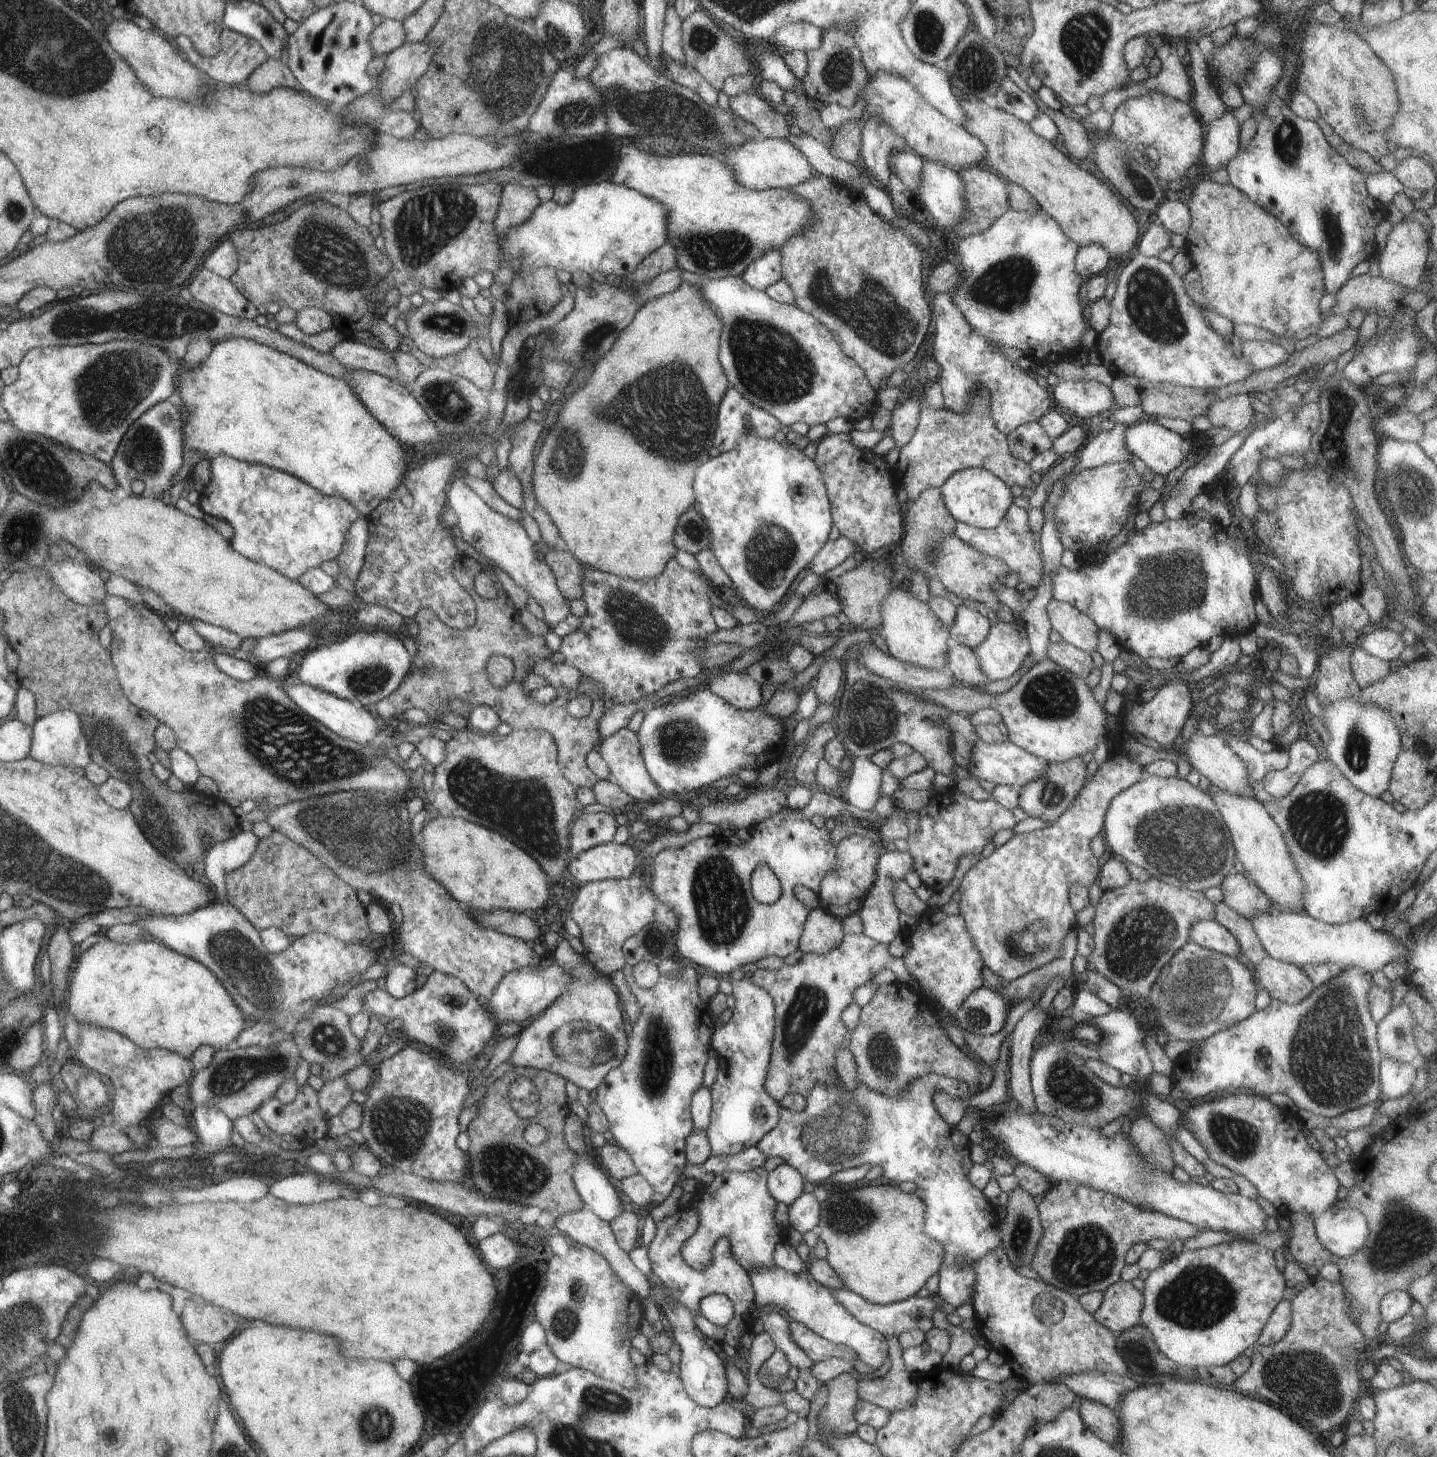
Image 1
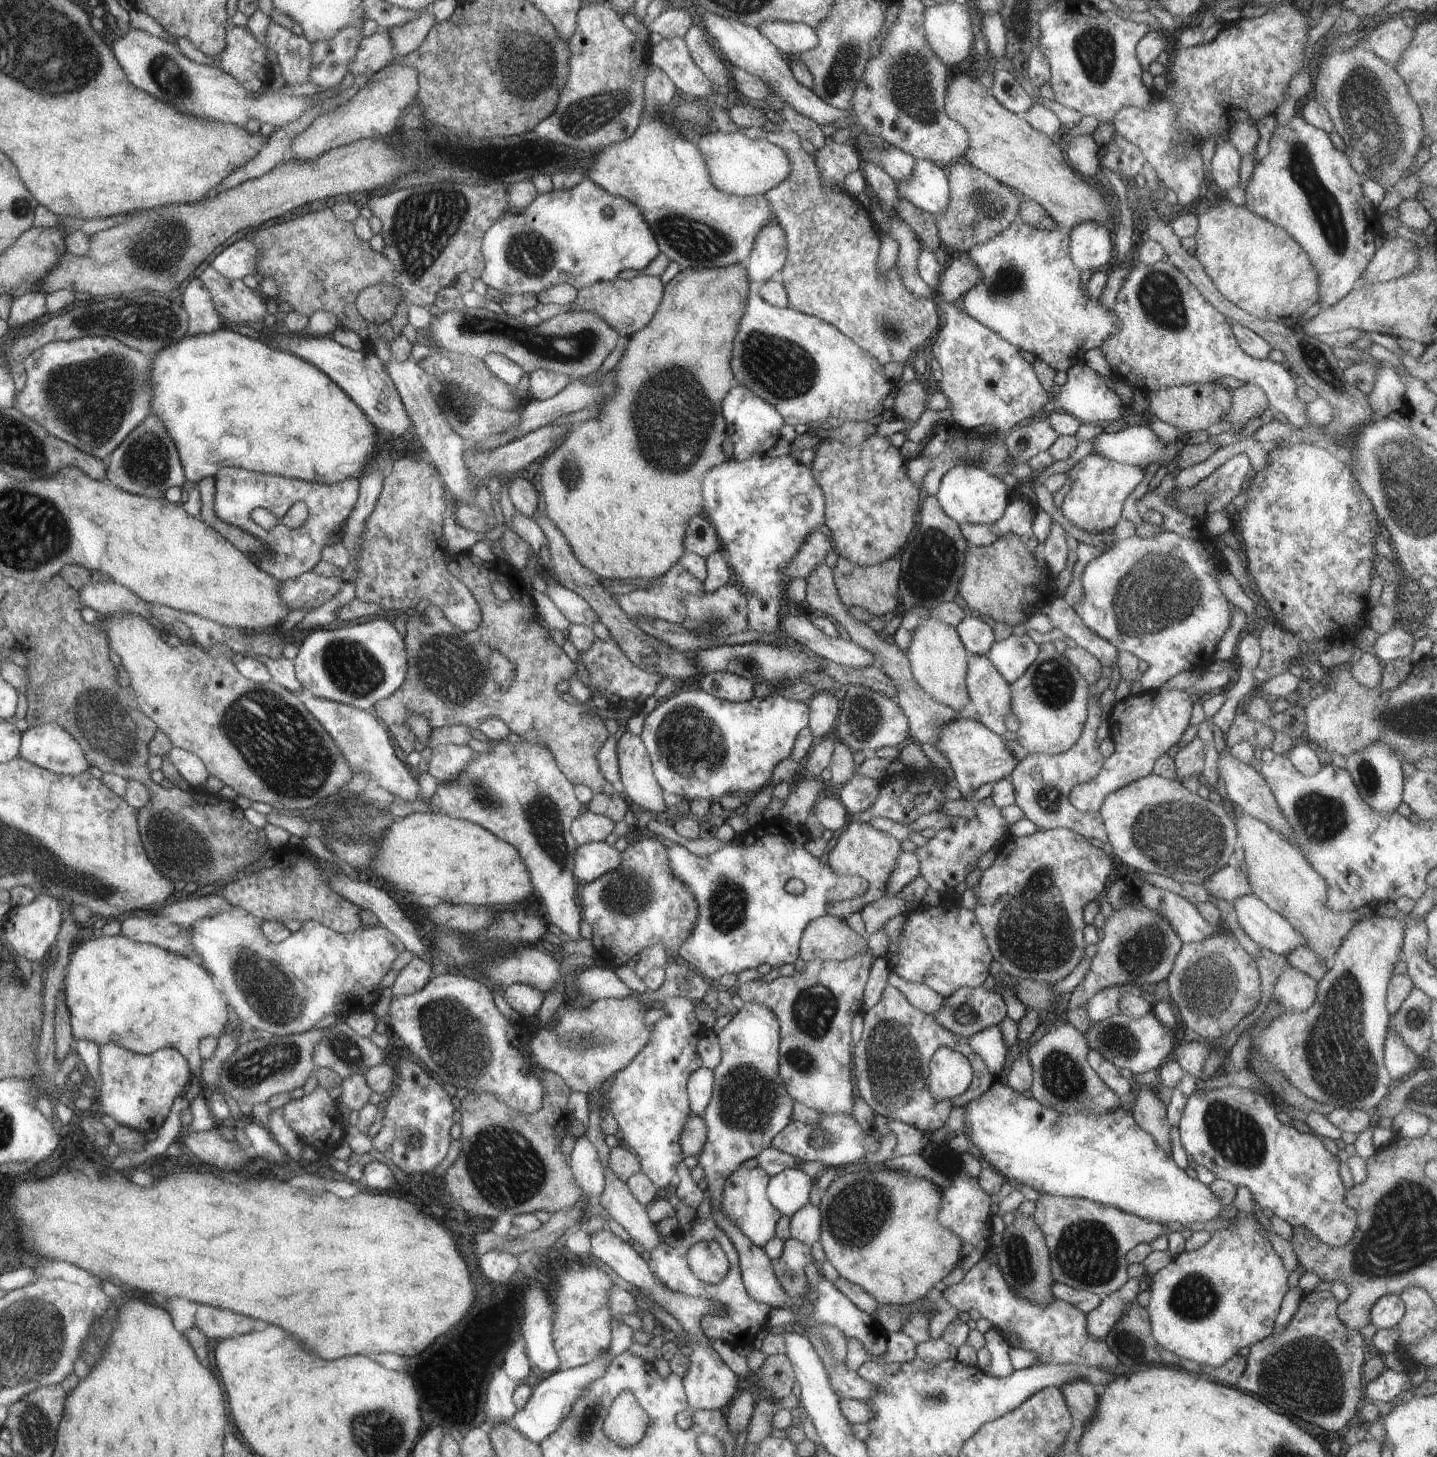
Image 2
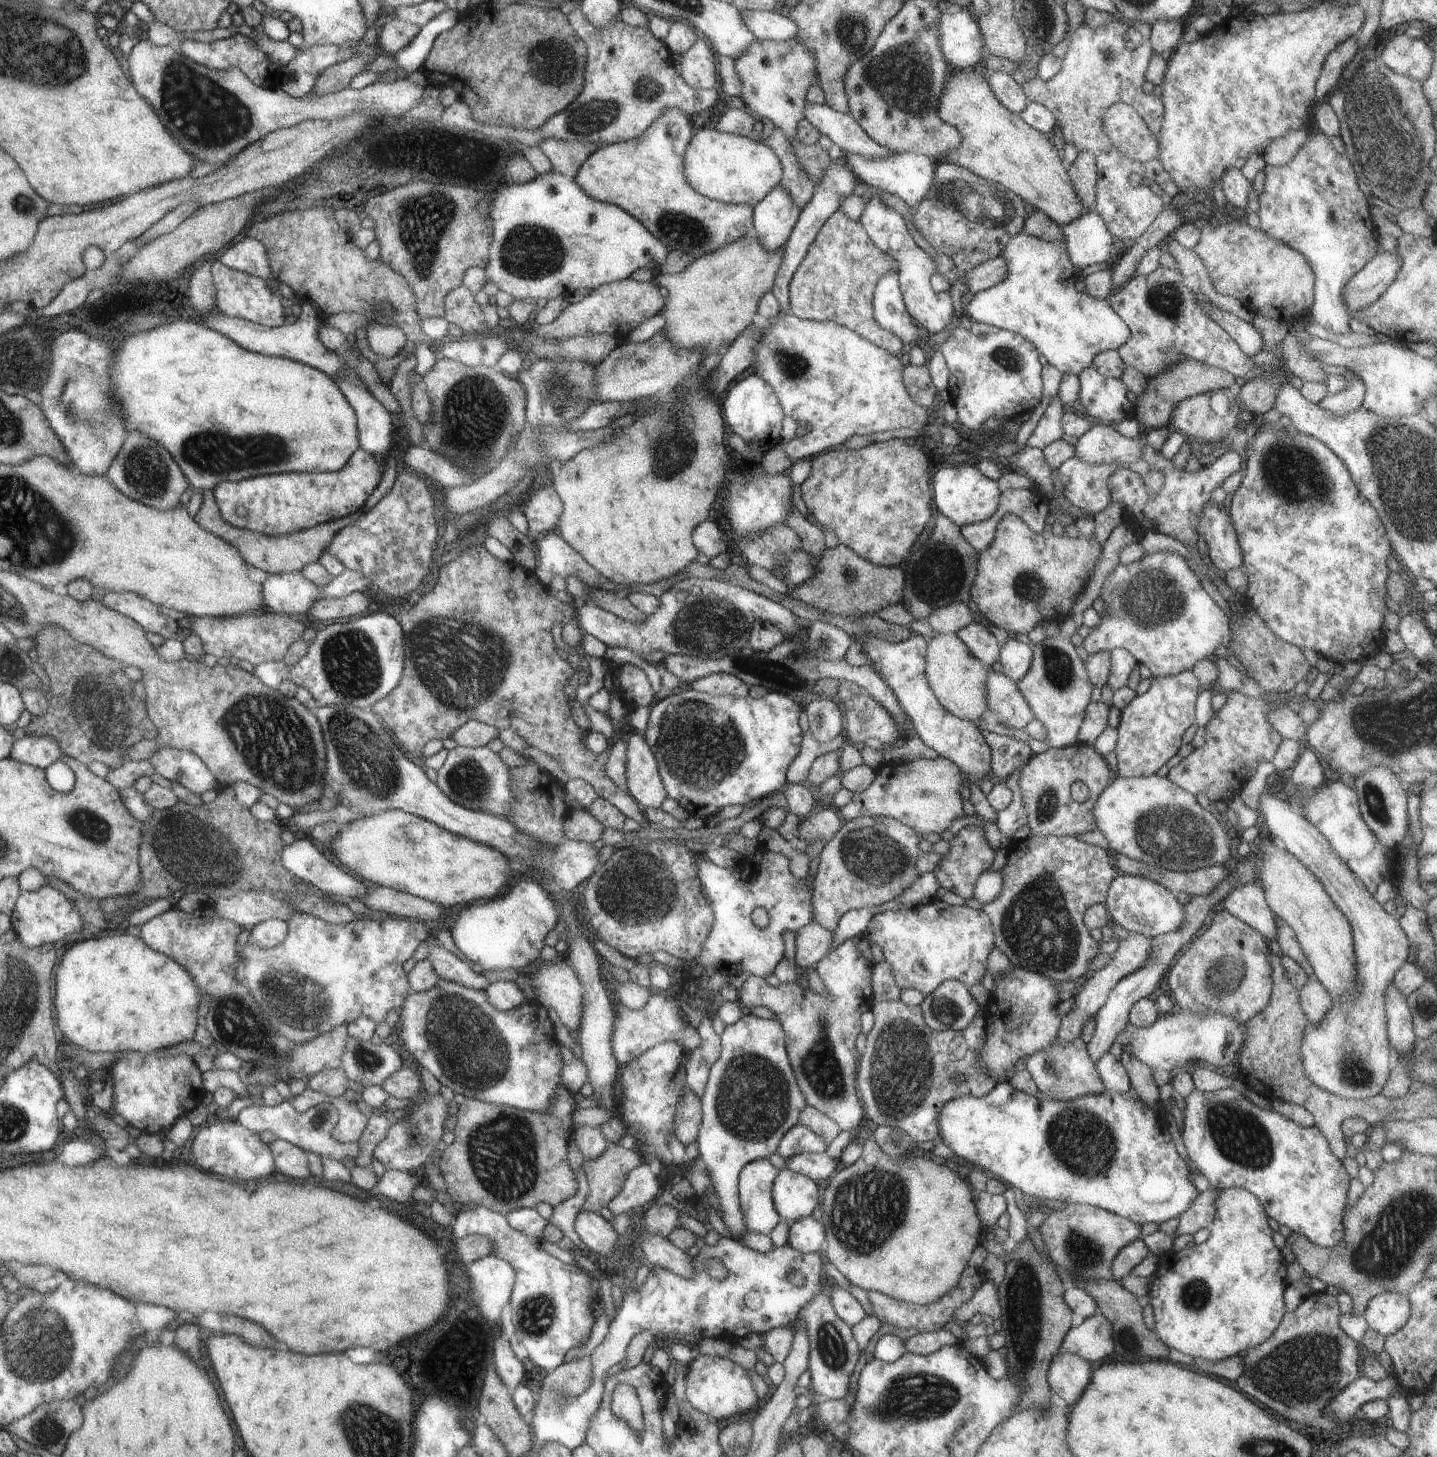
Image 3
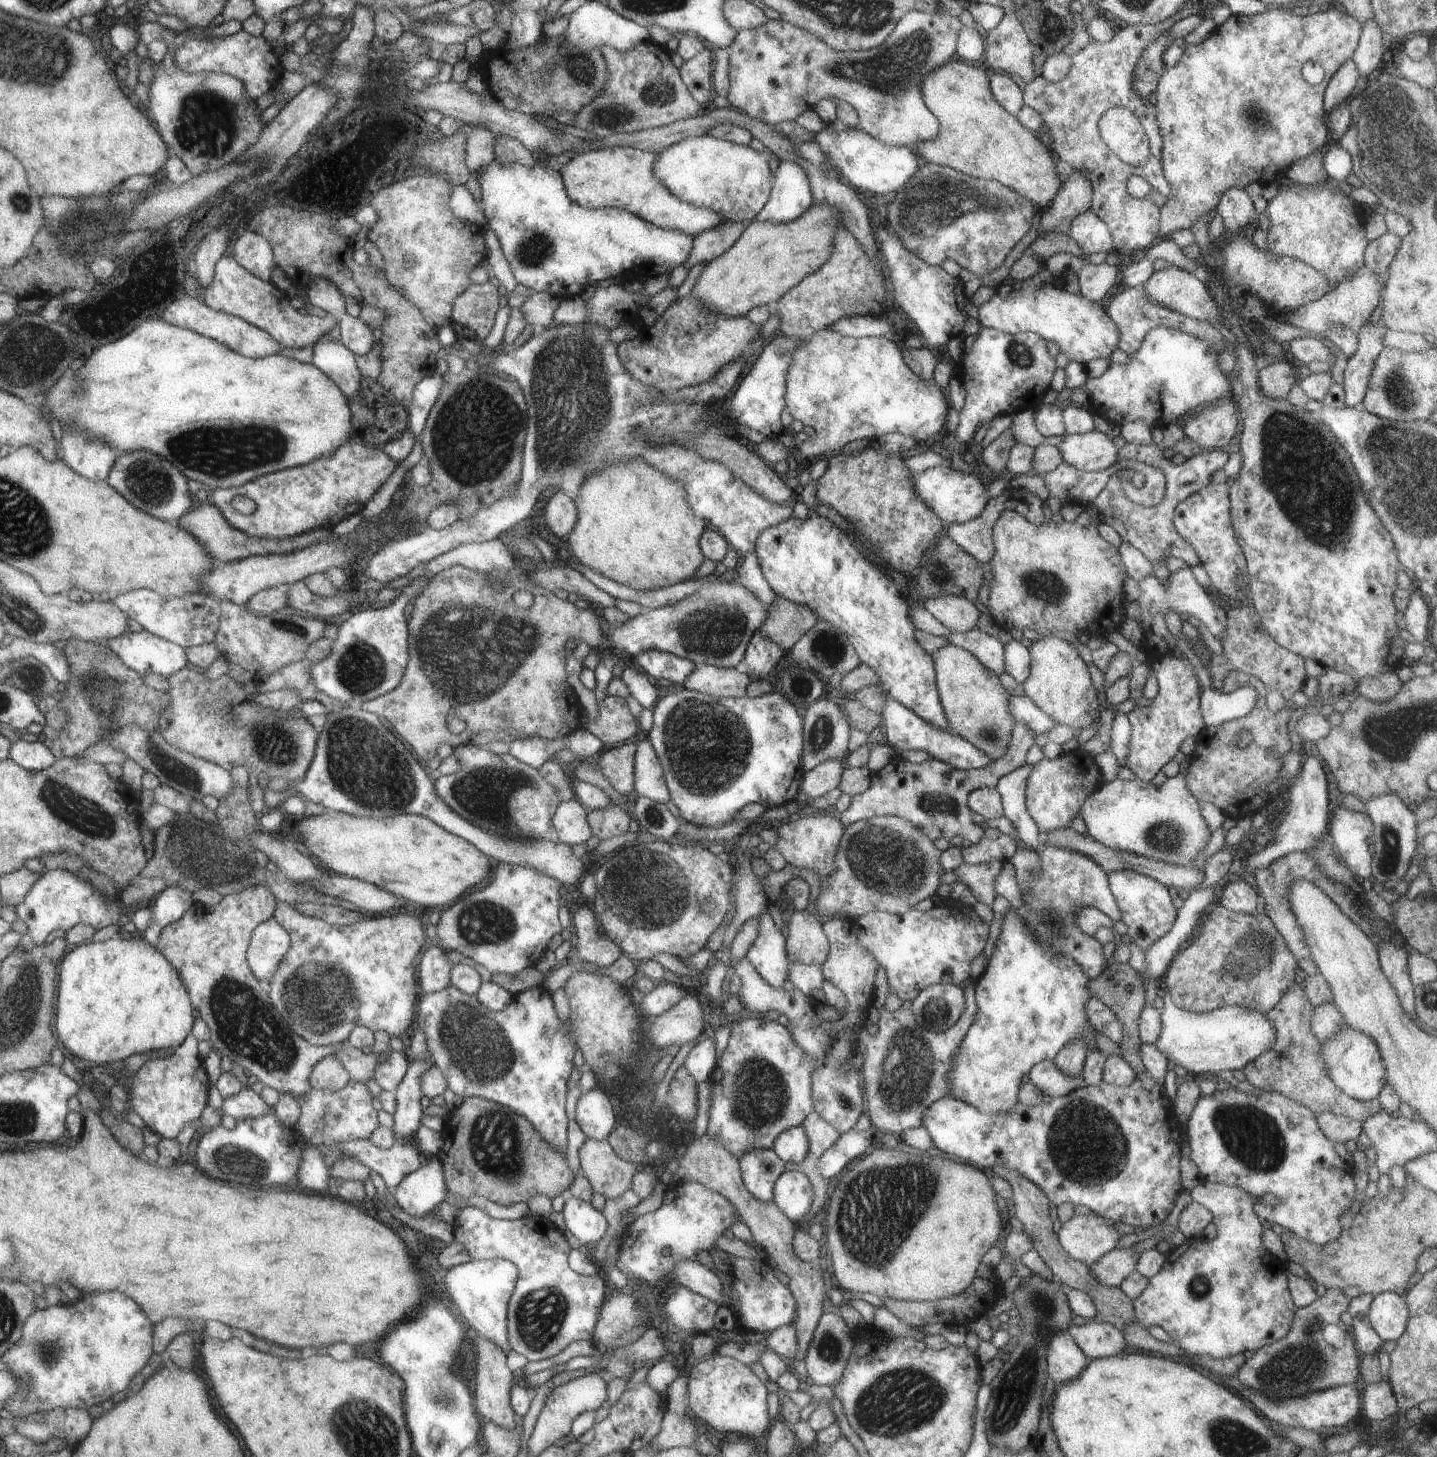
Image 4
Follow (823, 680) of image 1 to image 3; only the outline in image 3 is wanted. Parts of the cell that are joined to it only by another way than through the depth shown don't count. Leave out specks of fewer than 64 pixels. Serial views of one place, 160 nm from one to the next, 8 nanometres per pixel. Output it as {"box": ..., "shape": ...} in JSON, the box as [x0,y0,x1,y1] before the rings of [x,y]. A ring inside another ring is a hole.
{"box":[804,697,843,742],"shape":[[[813,697],[804,704],[804,709],[814,740],[828,742],[842,734],[843,713],[831,699]]]}

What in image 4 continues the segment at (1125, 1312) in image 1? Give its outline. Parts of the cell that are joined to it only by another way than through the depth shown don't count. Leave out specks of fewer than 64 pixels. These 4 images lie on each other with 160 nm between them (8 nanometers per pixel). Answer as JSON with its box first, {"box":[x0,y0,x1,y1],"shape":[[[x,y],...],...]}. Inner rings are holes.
{"box":[1065,1319,1127,1360],"shape":[[[1094,1319],[1071,1324],[1065,1332],[1074,1338],[1074,1342],[1089,1360],[1117,1356],[1127,1346],[1121,1330]]]}

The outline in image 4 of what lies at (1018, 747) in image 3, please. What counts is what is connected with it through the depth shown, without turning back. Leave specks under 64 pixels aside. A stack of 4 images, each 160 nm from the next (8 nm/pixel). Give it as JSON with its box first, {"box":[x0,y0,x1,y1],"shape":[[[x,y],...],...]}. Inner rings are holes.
{"box":[882,696,992,770],"shape":[[[890,696],[886,698],[884,703],[882,709],[882,723],[884,724],[884,730],[886,730],[884,741],[887,741],[890,747],[894,746],[894,750],[920,750],[920,752],[926,752],[935,760],[946,762],[946,764],[950,764],[952,768],[958,768],[958,770],[980,769],[992,762],[988,754],[980,752],[970,742],[952,732],[942,732],[940,728],[932,728],[912,710],[905,708]]]}

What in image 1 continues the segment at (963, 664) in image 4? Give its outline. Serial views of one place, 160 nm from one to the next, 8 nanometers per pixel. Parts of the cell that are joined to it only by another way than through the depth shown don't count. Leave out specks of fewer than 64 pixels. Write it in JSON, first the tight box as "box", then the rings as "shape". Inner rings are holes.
{"box":[876,577,949,670],"shape":[[[904,577],[901,585],[881,601],[882,620],[876,634],[885,637],[888,652],[898,660],[925,669],[945,670],[949,649],[949,628],[932,612],[928,603],[910,594]]]}

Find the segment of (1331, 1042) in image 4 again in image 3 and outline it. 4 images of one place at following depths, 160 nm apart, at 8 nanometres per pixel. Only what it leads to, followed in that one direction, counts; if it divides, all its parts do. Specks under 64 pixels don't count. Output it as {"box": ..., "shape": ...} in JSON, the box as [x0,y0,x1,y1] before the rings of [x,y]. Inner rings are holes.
{"box":[1258,789,1411,1101],"shape":[[[1276,789],[1264,790],[1258,810],[1263,815],[1268,834],[1313,872],[1322,883],[1328,896],[1348,919],[1354,939],[1355,986],[1336,1001],[1333,1000],[1330,1012],[1327,1012],[1320,1024],[1307,1023],[1301,1044],[1301,1059],[1305,1073],[1316,1086],[1332,1094],[1355,1101],[1367,1100],[1385,1087],[1395,1062],[1394,1048],[1387,1033],[1385,990],[1395,977],[1396,971],[1408,960],[1411,948],[1409,938],[1399,925],[1399,920],[1386,913],[1382,905],[1367,891],[1362,881],[1348,870],[1346,863],[1335,853],[1334,847],[1331,847],[1330,841],[1300,812],[1294,810]]]}

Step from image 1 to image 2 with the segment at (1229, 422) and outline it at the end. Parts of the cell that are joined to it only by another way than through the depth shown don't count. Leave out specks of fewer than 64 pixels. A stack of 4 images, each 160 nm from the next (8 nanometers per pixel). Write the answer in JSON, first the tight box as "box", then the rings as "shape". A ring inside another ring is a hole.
{"box":[1225,383,1269,429],"shape":[[[1243,383],[1237,389],[1231,389],[1231,407],[1225,417],[1240,429],[1250,420],[1265,414],[1269,407],[1269,398],[1263,388],[1252,383]]]}

